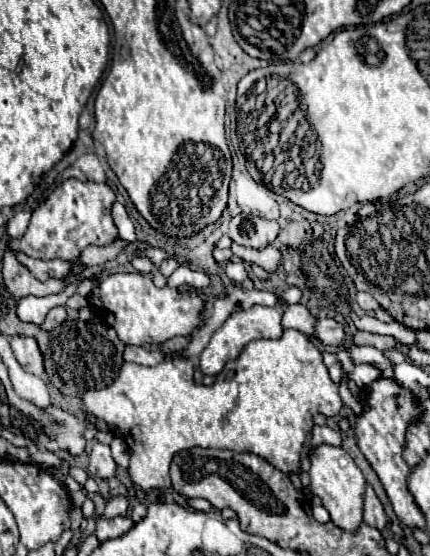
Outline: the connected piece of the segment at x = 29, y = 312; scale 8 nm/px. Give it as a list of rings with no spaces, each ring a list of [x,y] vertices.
[[[67,286],[63,292],[55,294],[55,296],[45,296],[45,298],[37,298],[37,296],[25,296],[19,300],[17,304],[17,316],[23,322],[33,322],[33,324],[41,324],[47,316],[47,312],[55,306],[65,306],[67,298],[71,294],[77,292],[77,286]]]

